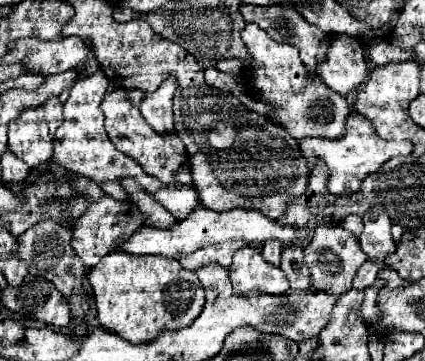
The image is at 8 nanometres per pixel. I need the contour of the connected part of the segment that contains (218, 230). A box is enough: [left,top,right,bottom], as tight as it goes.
[120,205,308,259]

